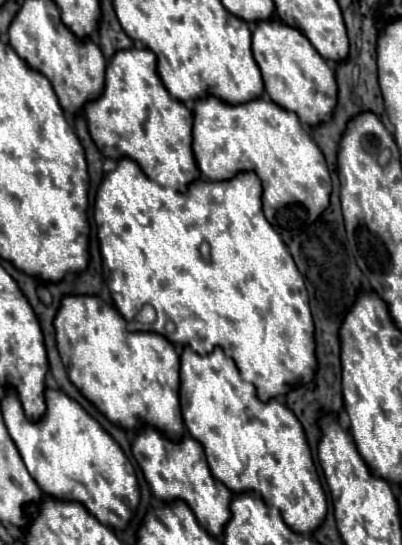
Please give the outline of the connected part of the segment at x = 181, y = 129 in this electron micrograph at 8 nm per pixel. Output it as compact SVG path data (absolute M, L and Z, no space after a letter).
M146 48L116 52L106 68L102 96L88 102L84 114L90 136L106 158L136 160L150 180L176 192L184 192L192 180L200 178L192 156L192 112L164 88L156 70L154 52Z

